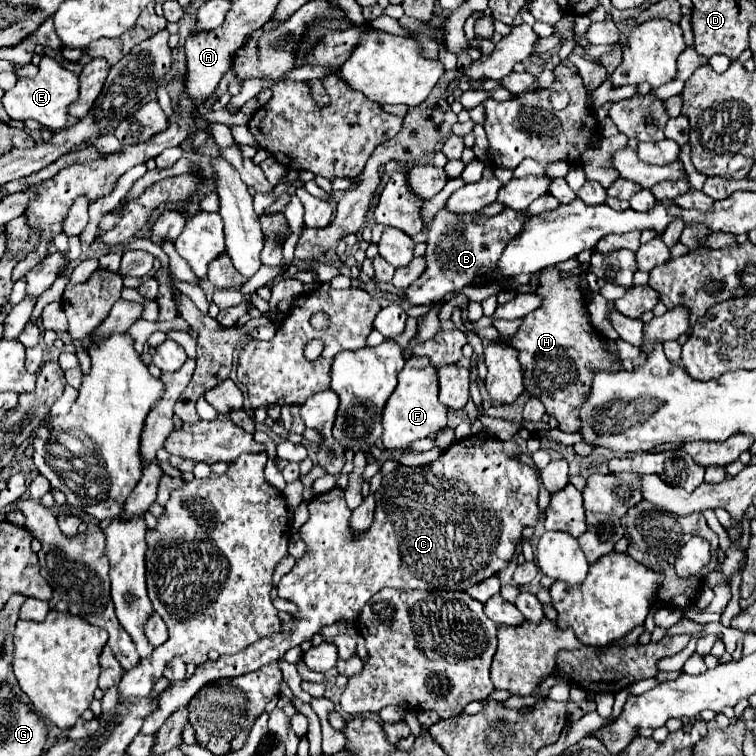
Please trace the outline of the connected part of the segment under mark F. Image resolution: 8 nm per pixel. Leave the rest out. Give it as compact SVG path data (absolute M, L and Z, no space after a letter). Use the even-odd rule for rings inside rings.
M411 357L405 363L403 371L397 375L399 383L381 413L381 417L383 417L381 419L381 425L383 425L381 441L383 441L385 449L403 449L417 439L437 435L447 425L449 409L437 397L439 385L437 385L435 377L437 377L437 369L431 369L431 363L427 361L427 357Z

